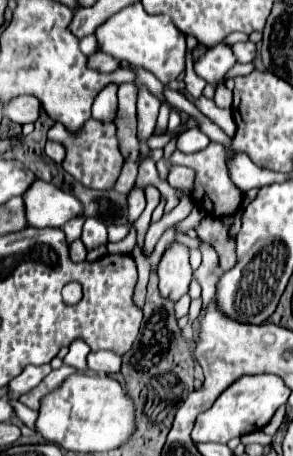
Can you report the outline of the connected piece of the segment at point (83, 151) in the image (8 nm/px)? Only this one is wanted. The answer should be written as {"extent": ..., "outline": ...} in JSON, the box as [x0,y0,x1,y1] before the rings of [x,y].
{"extent":[48,118,124,190],"outline":[[[90,118],[84,122],[80,132],[70,132],[62,124],[54,124],[52,130],[48,132],[48,138],[62,142],[66,146],[66,158],[62,162],[62,168],[66,172],[70,172],[78,182],[82,182],[84,186],[90,186],[94,190],[110,190],[112,188],[112,184],[116,182],[120,168],[124,164],[124,158],[120,154],[118,140],[116,140],[116,128],[112,122],[102,124],[94,118]]]}

